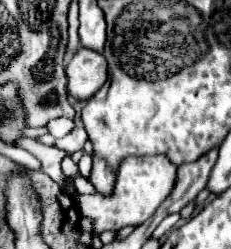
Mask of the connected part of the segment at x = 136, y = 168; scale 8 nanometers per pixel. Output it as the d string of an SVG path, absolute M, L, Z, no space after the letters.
M128 155L120 161L118 173L116 173L116 185L110 195L94 193L94 195L76 195L78 213L82 219L90 219L94 233L104 231L118 231L126 225L138 227L146 219L150 219L156 209L162 205L162 201L172 193L174 185L178 181L178 165L174 165L166 155Z

